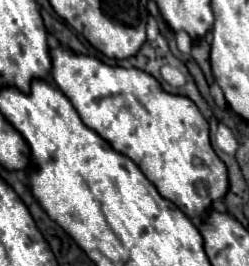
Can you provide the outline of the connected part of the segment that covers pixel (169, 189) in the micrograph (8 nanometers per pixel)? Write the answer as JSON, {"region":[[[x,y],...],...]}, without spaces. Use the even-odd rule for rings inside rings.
{"region":[[[51,49],[51,57],[53,57],[51,77],[59,85],[63,95],[71,101],[71,105],[77,109],[83,123],[97,131],[107,143],[111,143],[115,151],[133,159],[137,167],[143,171],[143,175],[159,189],[159,193],[165,199],[173,201],[187,217],[203,219],[203,215],[207,215],[213,209],[213,201],[225,197],[225,193],[229,191],[227,167],[213,151],[209,143],[209,123],[205,121],[205,117],[191,99],[167,93],[153,75],[141,69],[131,67],[127,71],[121,67],[109,67],[95,57],[73,55],[69,49]],[[193,157],[199,157],[203,165],[199,167],[193,165]]]}

